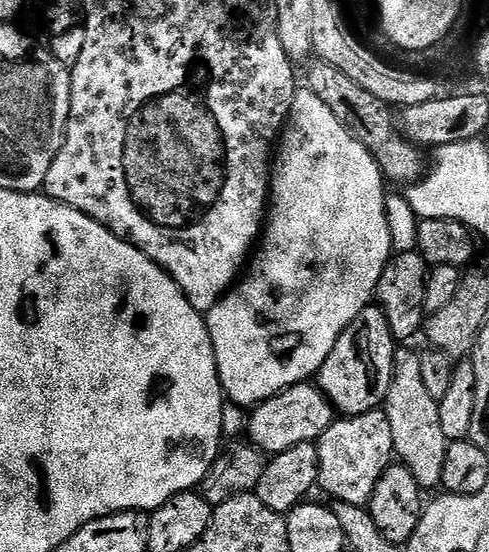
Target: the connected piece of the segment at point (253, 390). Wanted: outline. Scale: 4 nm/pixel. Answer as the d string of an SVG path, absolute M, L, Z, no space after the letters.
M300 88L293 99L291 114L287 117L286 126L277 145L277 152L273 157L269 216L266 218L265 228L262 230L261 240L250 258L249 268L246 270L247 278L245 278L245 273L242 280L205 314L209 339L213 343L215 352L219 381L223 385L223 392L230 404L254 407L261 404L262 401L268 401L271 397L285 392L289 387L310 382L318 374L321 363L325 363L329 351L333 351L337 339L350 327L353 319L357 319L360 311L372 304L375 288L381 279L381 271L385 271L388 261L393 256L389 225L386 222L388 194L385 190L383 191L383 185L385 186L383 172L377 167L370 151L344 127L341 119L337 119L337 115L333 115L333 111L329 111L329 107L325 107L325 103L321 103L321 99L317 99L317 95L313 95L311 89Z

